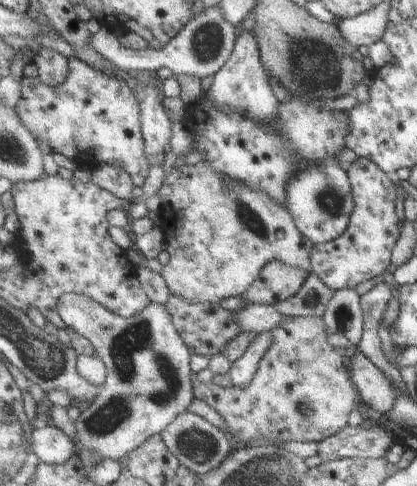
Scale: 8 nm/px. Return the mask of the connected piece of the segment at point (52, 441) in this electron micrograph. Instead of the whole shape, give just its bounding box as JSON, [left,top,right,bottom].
[32,424,77,464]

